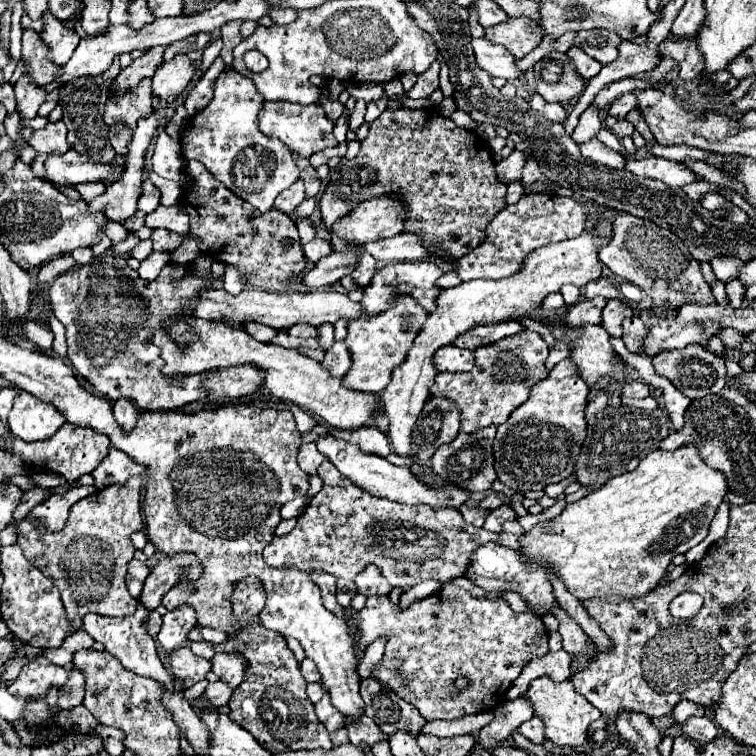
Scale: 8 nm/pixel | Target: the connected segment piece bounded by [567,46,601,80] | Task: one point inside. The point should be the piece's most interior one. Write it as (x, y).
(586, 66)

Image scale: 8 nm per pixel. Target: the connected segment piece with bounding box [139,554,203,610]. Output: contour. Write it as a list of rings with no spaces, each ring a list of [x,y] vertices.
[[[177,554],[173,558],[163,558],[147,576],[139,602],[143,602],[147,610],[155,610],[161,604],[163,594],[181,580],[183,570],[187,570],[189,580],[197,580],[203,572],[193,554]]]

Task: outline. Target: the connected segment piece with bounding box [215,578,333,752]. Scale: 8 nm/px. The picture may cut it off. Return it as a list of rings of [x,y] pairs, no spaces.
[[[245,578],[243,582],[235,582],[233,590],[233,612],[243,624],[241,630],[229,634],[227,644],[215,646],[217,652],[225,652],[225,648],[233,642],[247,642],[247,652],[239,652],[249,660],[249,668],[245,672],[243,684],[233,690],[229,700],[229,718],[243,726],[247,732],[255,736],[255,740],[267,752],[283,752],[283,750],[331,750],[331,736],[327,728],[319,722],[313,702],[305,692],[305,678],[301,676],[299,662],[295,654],[287,648],[285,638],[271,630],[265,630],[259,624],[257,614],[265,606],[267,594],[263,594],[263,586],[255,582],[255,578]]]

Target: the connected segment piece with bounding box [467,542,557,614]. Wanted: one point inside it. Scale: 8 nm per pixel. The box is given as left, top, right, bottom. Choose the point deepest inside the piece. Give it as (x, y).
(493, 567)

